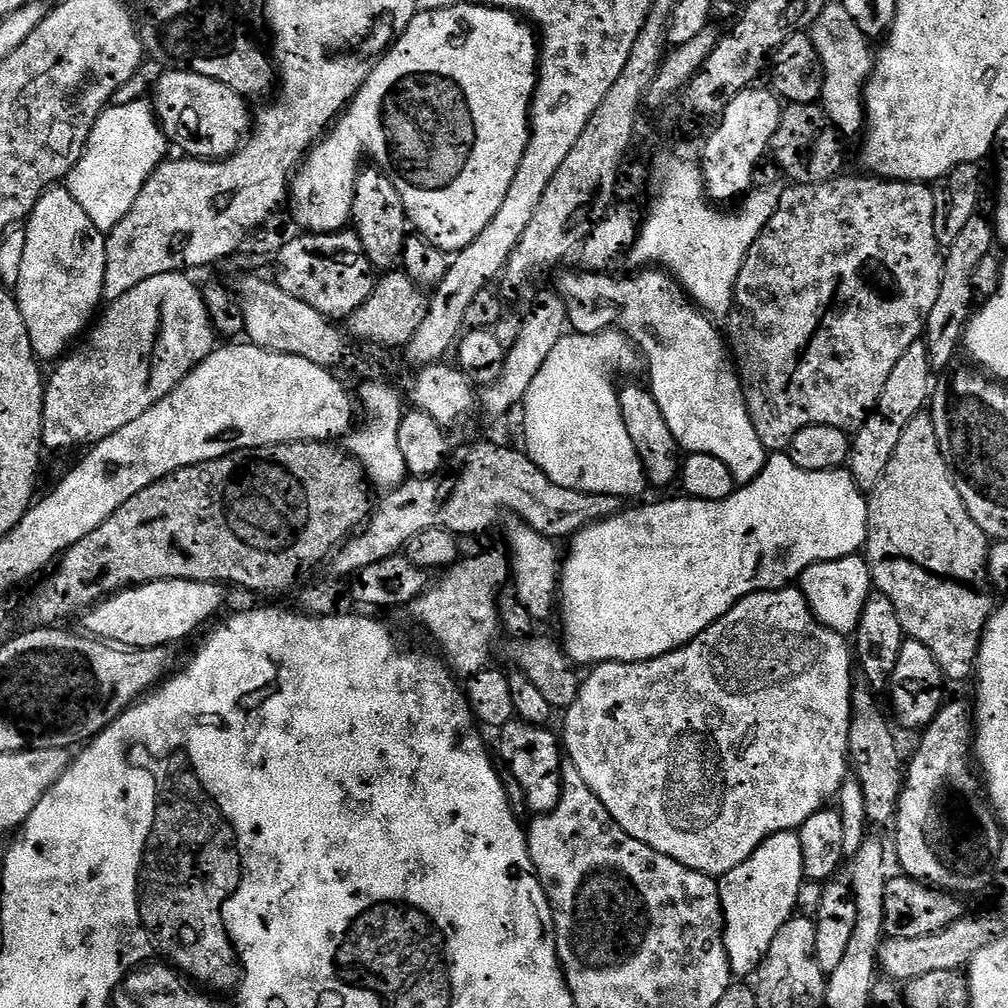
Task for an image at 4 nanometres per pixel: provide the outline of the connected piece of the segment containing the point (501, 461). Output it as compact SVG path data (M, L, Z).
M468 444L457 452L455 449L446 467L435 476L409 478L397 488L385 491L381 495L384 497L381 500L379 497L373 507L363 531L345 540L331 557L331 575L355 577L366 566L403 553L410 538L422 534L422 530L441 528L450 530L458 538L483 537L483 532L490 531L503 512L509 512L519 523L529 524L538 534L564 542L588 524L617 516L622 511L621 497L566 490L566 486L550 482L527 451L519 451L500 444Z

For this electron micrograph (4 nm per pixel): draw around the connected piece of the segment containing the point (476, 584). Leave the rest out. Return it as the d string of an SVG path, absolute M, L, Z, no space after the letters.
M477 551L474 558L461 558L443 573L440 581L425 588L422 595L410 605L410 613L428 631L428 636L437 644L439 655L445 664L452 669L453 676L467 678L478 674L489 667L492 656L492 643L496 640L496 632L501 631L500 589L505 587L510 580L510 560L503 551L484 552Z

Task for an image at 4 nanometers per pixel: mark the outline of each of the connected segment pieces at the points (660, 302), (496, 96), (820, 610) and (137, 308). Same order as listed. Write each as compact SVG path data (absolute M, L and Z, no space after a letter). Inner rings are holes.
M580 270L580 273L568 272L560 280L560 288L558 295L564 299L564 305L568 311L568 326L573 333L582 336L593 336L599 332L607 332L612 329L619 329L623 332L633 344L636 345L639 355L648 363L648 380L650 390L654 394L654 398L658 402L659 408L662 410L666 423L670 426L670 434L674 434L676 443L680 445L685 453L691 454L710 454L710 458L719 458L726 466L726 470L730 470L730 474L734 474L737 485L743 486L754 482L754 478L758 478L758 474L762 474L762 470L766 466L770 455L768 449L762 446L762 438L758 438L758 430L754 430L754 422L750 422L750 414L746 406L746 398L744 391L740 385L740 375L736 373L736 365L730 359L729 349L726 347L725 337L715 328L713 321L700 308L689 299L688 293L680 287L679 281L673 279L667 271L664 270L640 270L633 280L615 280L612 274L601 274L598 272L590 272Z
M459 2L448 9L417 12L408 29L400 35L400 39L372 67L371 74L366 78L366 82L358 90L358 94L352 99L351 104L344 109L340 119L308 153L298 171L293 175L290 181L290 205L292 204L293 218L304 227L301 229L308 234L338 232L347 229L352 219L356 178L362 171L360 159L363 156L369 156L372 159L369 161L374 162L375 167L391 176L404 203L409 225L425 240L429 240L434 247L441 248L443 252L455 254L462 251L466 246L470 246L470 242L474 242L474 238L478 238L478 234L482 234L482 230L486 230L486 226L490 226L494 214L498 214L498 206L502 206L502 198L506 198L506 190L510 190L510 182L514 182L518 162L522 162L528 145L532 96L536 92L537 75L538 36L517 13L506 12L502 8L488 8L482 2L476 2L476 4Z
M860 554L810 566L800 575L798 587L818 623L841 634L855 633L862 610L874 591L868 561Z
M171 272L154 274L154 278L138 282L134 290L126 290L122 298L111 301L108 309L105 307L99 313L83 343L53 367L57 368L47 377L42 410L45 449L76 448L79 444L91 446L110 438L110 434L122 430L122 426L130 426L134 418L142 418L150 406L162 402L166 394L173 392L213 352L218 337L212 331L210 314L206 314L201 285L196 285L190 277L182 272Z

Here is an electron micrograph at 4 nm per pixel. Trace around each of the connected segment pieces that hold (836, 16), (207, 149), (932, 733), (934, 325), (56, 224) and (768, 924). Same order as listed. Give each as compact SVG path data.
M830 2L812 23L810 35L815 50L822 59L824 80L820 105L843 137L854 136L865 129L867 123L864 89L875 68L875 55L869 37L858 30L842 2Z
M173 68L161 71L161 76L156 80L156 89L150 95L152 111L157 124L168 137L169 145L181 148L185 157L194 160L224 160L233 156L240 149L249 135L254 123L253 113L248 113L249 101L239 96L234 90L222 86L217 80L206 78L202 74L194 74L186 68Z
M956 700L945 703L939 714L929 722L928 727L923 729L920 740L920 749L909 759L906 764L906 775L904 777L904 788L900 792L900 800L896 804L896 819L894 829L896 828L896 860L900 863L899 871L903 875L911 876L913 880L923 880L932 885L933 888L940 888L944 892L959 894L961 897L969 898L975 892L984 892L994 884L996 874L996 863L998 862L998 850L1002 846L1002 838L1005 833L1002 831L1002 825L996 819L996 813L992 810L992 805L986 795L986 784L982 779L981 773L974 767L974 712L971 707L968 708L962 701Z
M977 214L974 218L970 218L970 222L966 222L966 227L958 234L954 246L950 246L943 253L942 286L938 290L934 310L930 310L930 318L926 325L926 343L930 350L930 366L933 373L940 374L944 371L947 373L953 367L952 359L955 358L956 351L958 353L961 351L964 330L968 327L968 321L974 312L972 295L974 270L978 267L978 262L982 262L982 258L993 255L992 244L996 243L996 225L993 217Z
M53 186L44 191L28 216L24 232L25 253L14 295L22 310L26 334L30 334L30 346L37 360L56 362L85 335L86 329L93 323L104 300L106 236L98 230L98 226L94 226L94 222L90 222L90 214L86 214L86 210L78 206L76 199L64 186Z
M779 832L768 836L734 870L719 877L720 901L724 911L724 945L730 958L732 975L748 978L764 961L774 934L786 926L796 912L798 890L806 877L802 866L802 842L796 832Z

